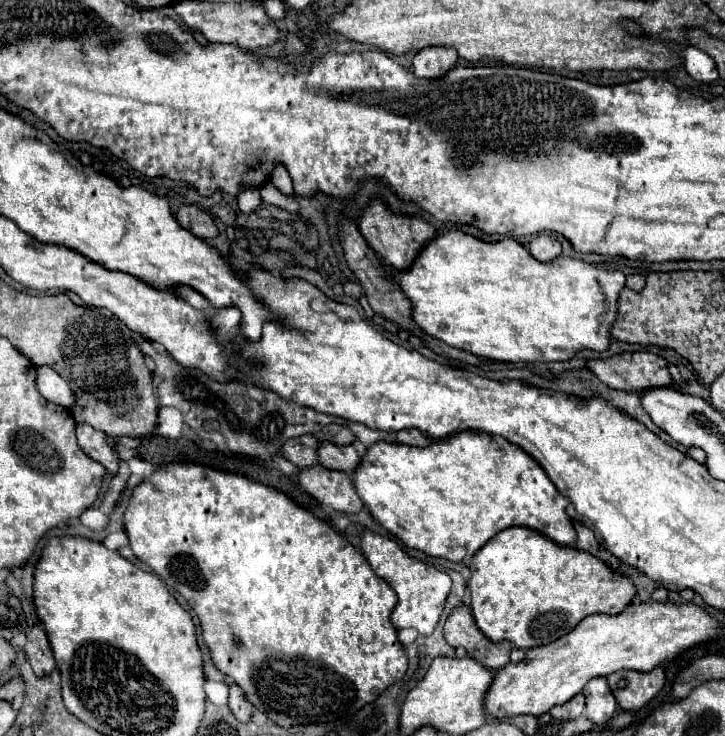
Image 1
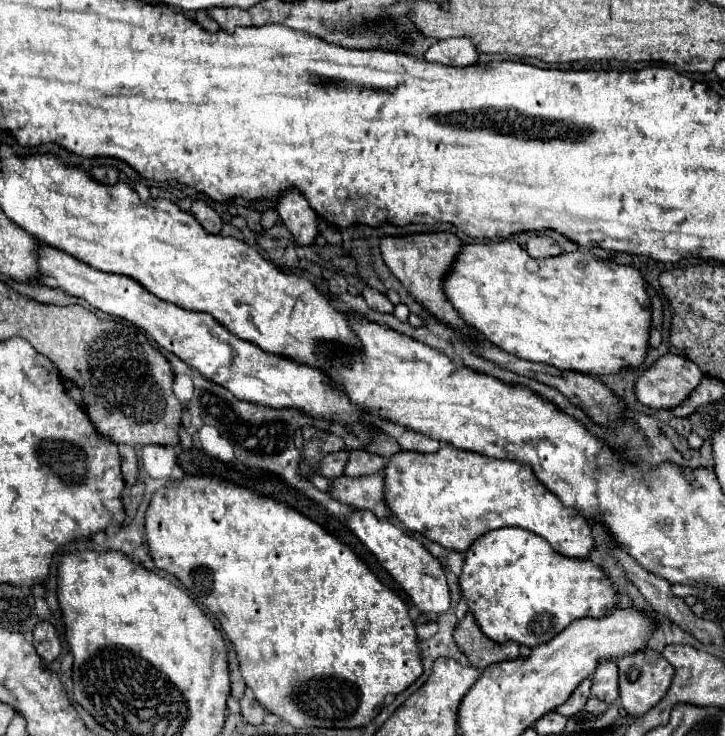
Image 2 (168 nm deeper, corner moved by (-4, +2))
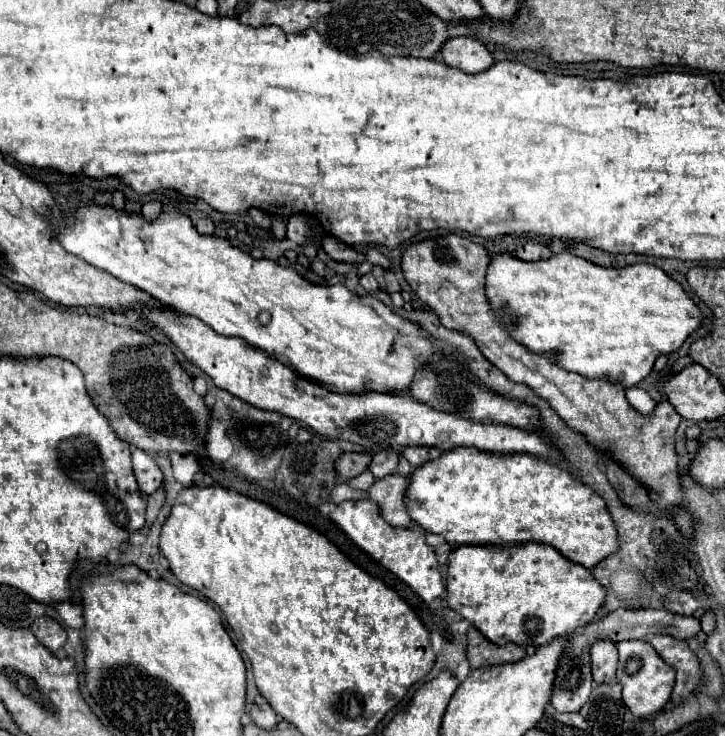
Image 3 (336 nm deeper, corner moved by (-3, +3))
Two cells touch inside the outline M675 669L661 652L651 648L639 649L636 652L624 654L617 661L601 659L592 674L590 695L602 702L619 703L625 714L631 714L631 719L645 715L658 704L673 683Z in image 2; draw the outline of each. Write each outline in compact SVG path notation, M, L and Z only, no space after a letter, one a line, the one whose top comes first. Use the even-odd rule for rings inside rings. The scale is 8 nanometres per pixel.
M651 648L639 649L636 652L624 654L616 661L618 666L619 705L625 714L631 714L631 719L645 715L658 704L673 683L675 669L661 652Z
M601 659L592 674L590 695L602 702L619 703L618 666L616 661Z

